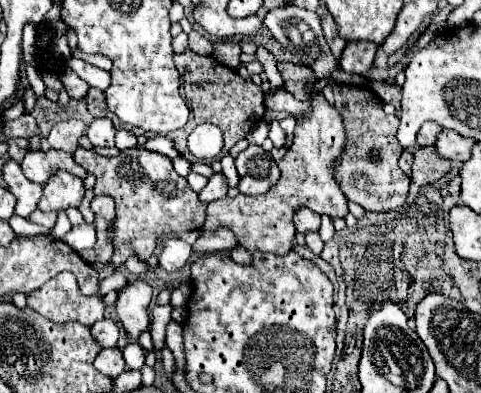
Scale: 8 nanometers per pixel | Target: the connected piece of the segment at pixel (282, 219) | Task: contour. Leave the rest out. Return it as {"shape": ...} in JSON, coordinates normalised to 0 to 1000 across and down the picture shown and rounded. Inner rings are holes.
{"shape":[[[672,239],[655,244],[651,285],[617,305],[613,361],[601,377],[601,387],[580,407],[584,453],[547,499],[493,494],[489,504],[468,499],[439,514],[430,524],[430,560],[422,580],[426,585],[451,585],[455,575],[480,580],[493,601],[493,616],[505,621],[514,641],[543,636],[576,651],[597,646],[605,636],[605,611],[613,590],[609,539],[622,524],[647,519],[647,534],[663,545],[684,545],[688,555],[696,550],[713,555],[721,545],[721,504],[705,483],[688,438],[688,422],[696,402],[709,392],[713,372],[717,372],[717,326],[709,295],[692,270],[676,260]],[[638,468],[647,468],[647,489]]]}

